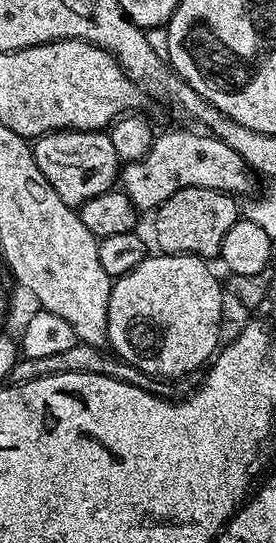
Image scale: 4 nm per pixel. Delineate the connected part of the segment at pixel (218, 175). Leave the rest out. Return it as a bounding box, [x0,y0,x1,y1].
[121,128,255,210]

